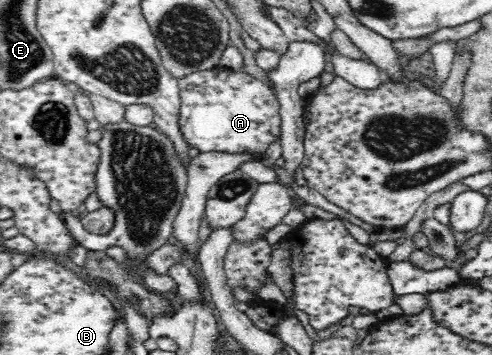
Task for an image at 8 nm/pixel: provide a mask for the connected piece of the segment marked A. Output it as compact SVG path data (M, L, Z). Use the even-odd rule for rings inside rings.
M219 67L188 74L179 79L180 118L178 126L185 141L199 152L250 154L259 159L280 138L280 105L273 88L241 71Z

